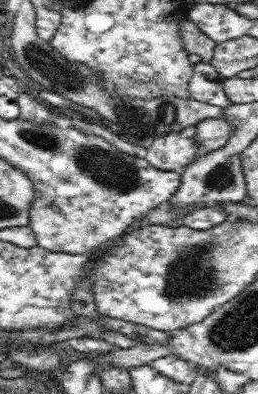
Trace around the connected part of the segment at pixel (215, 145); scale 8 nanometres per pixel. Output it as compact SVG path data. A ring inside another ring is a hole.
M224 115L218 116L216 119L202 120L196 124L196 127L196 134L192 138L198 144L198 150L202 154L224 147L235 131L232 122L228 122Z

